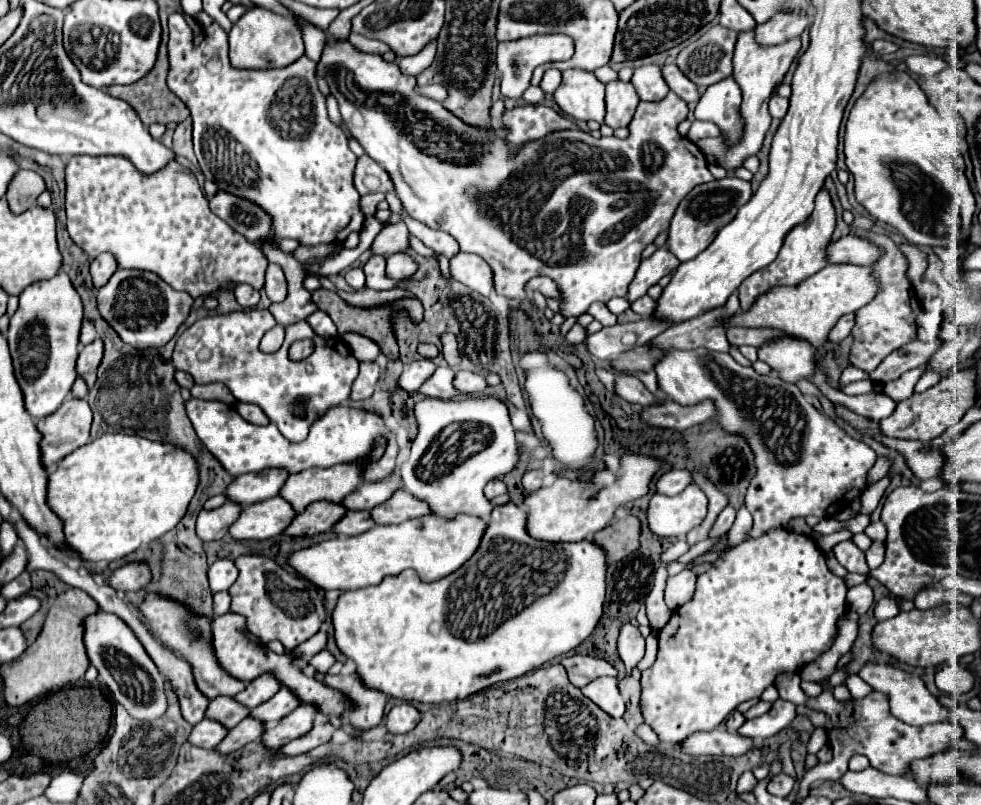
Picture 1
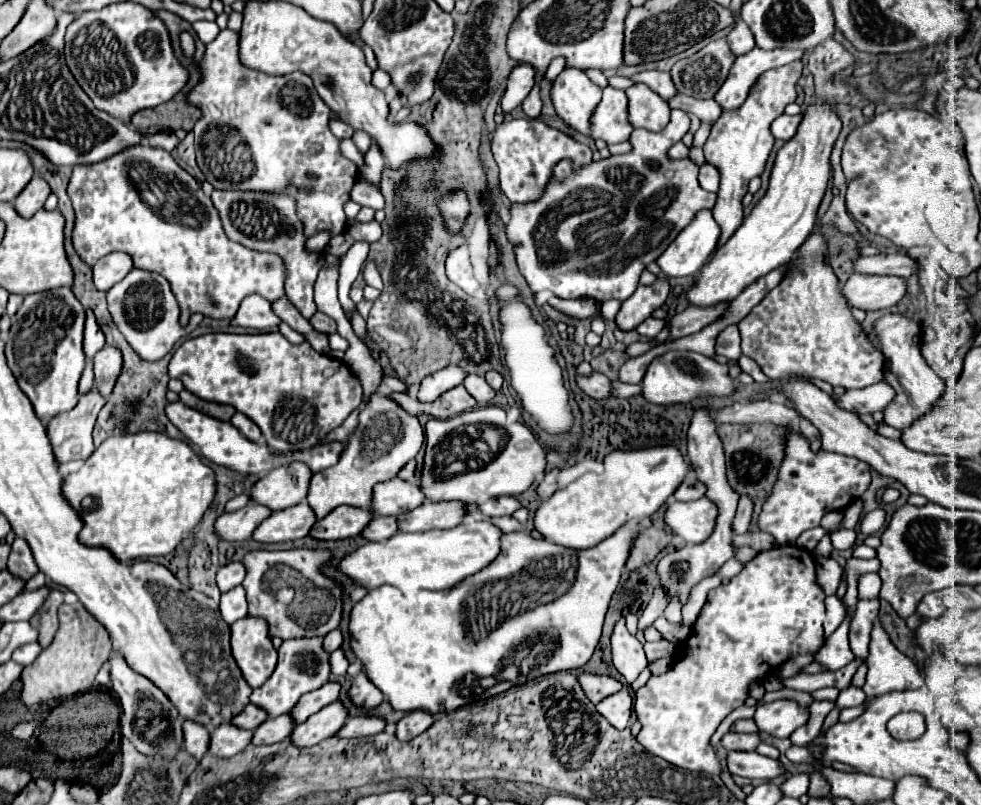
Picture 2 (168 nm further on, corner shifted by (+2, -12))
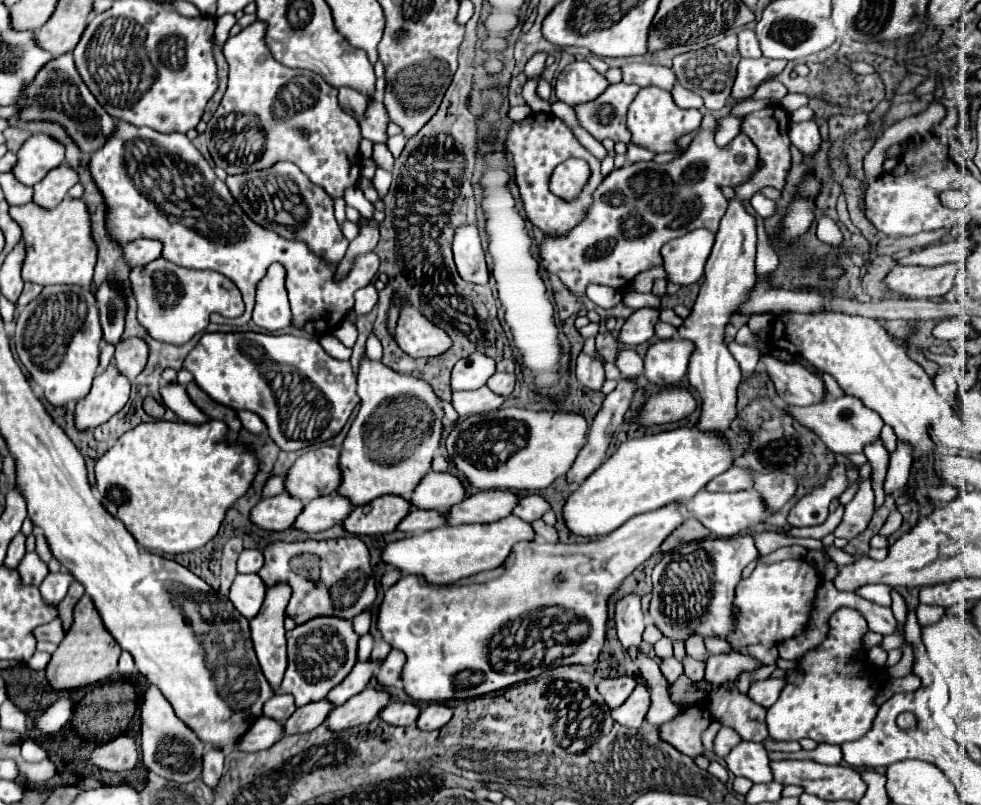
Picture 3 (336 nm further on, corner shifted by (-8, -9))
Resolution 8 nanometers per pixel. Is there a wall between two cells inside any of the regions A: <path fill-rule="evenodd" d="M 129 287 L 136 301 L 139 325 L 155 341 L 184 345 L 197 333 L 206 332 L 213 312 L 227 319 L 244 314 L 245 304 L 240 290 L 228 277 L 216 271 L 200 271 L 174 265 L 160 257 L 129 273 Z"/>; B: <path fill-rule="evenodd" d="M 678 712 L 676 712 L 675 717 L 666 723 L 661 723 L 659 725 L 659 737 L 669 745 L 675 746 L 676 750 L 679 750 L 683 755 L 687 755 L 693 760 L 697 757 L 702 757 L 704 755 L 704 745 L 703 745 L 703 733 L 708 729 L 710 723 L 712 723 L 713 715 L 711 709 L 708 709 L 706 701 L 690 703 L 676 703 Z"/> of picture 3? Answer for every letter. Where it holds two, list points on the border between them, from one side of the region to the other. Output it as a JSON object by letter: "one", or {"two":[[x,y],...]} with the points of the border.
{"A":"one","B":"one"}

